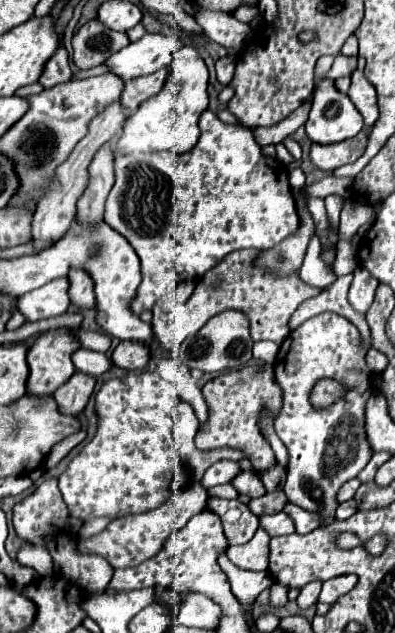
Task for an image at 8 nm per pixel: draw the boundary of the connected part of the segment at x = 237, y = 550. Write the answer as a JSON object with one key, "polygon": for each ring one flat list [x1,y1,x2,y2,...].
{"polygon":[[259,526,255,536,247,544,229,546,227,556,235,566,243,570,261,572,261,568,269,568,269,540,269,534]]}

